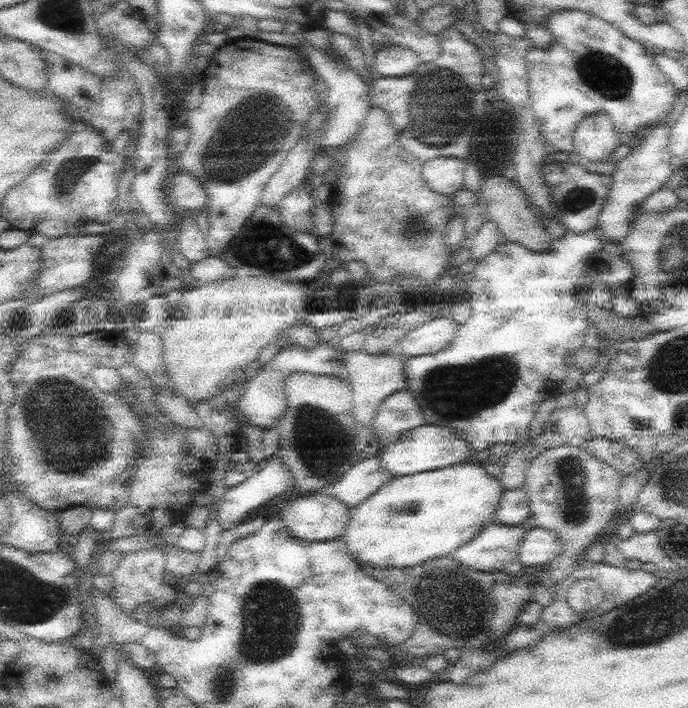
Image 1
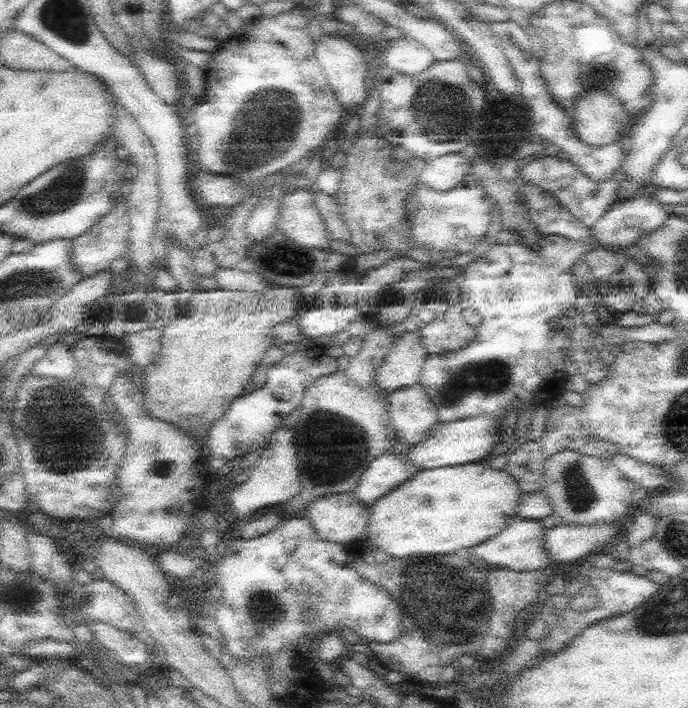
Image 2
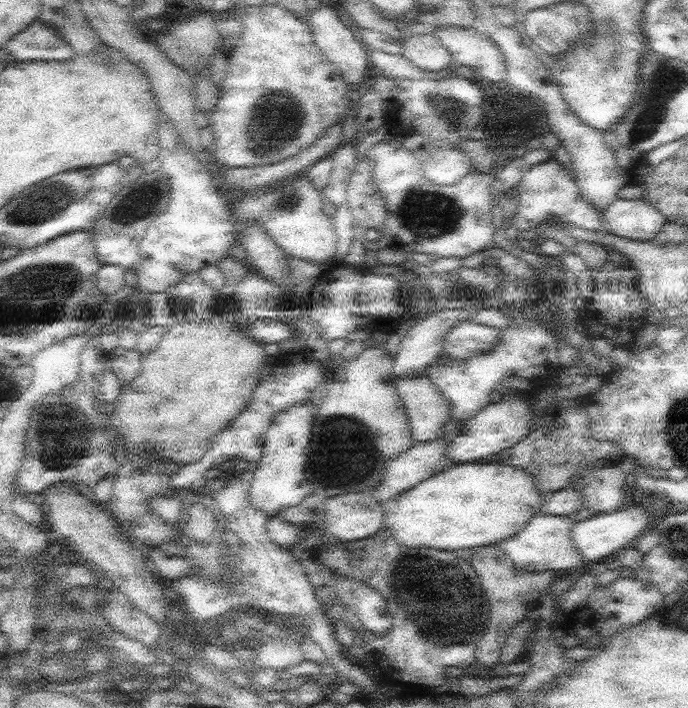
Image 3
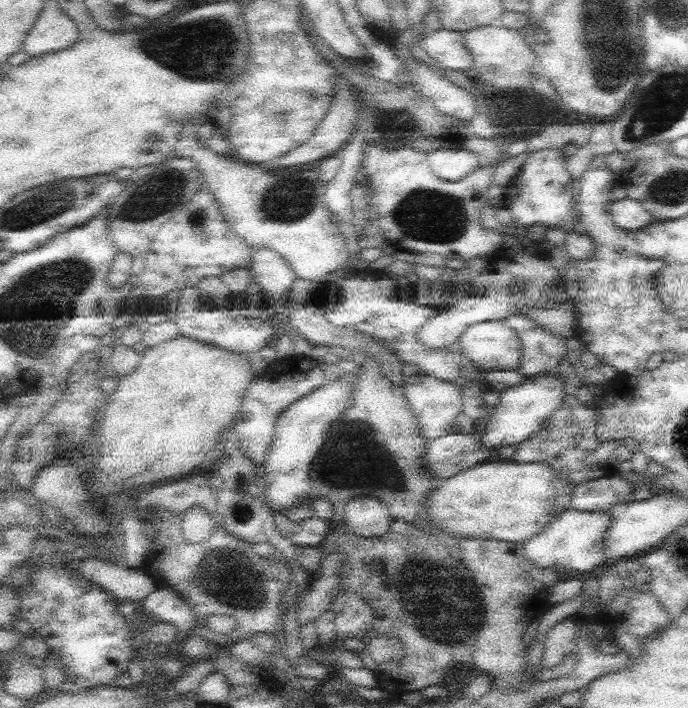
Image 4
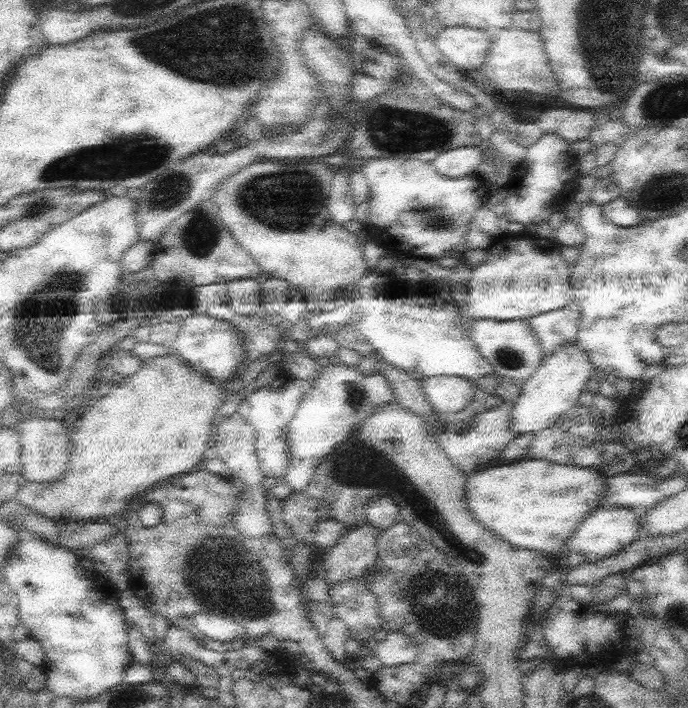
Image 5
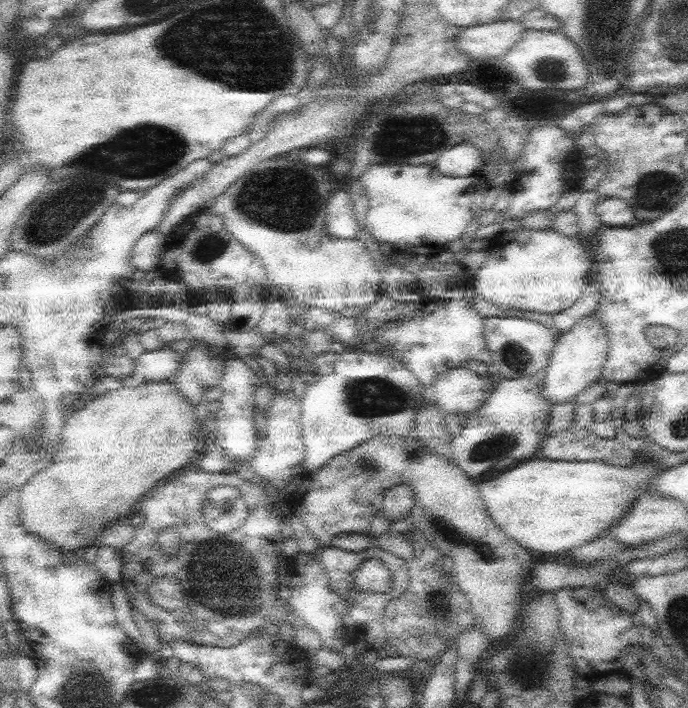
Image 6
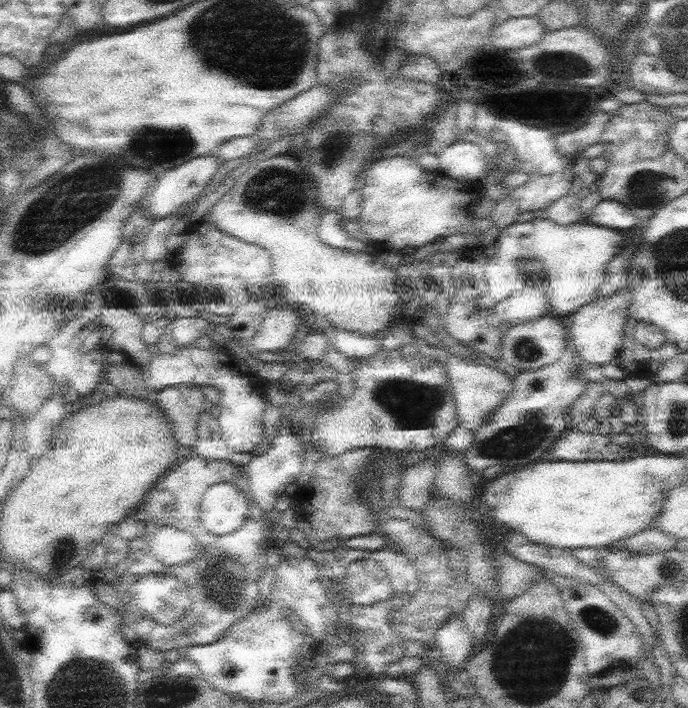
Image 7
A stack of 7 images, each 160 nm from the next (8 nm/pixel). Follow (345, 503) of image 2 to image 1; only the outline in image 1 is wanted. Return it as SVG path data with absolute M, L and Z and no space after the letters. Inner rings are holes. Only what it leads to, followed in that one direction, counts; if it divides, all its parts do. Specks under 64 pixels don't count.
M316 492L316 494L300 496L292 502L288 501L288 504L280 510L280 520L284 522L284 526L292 533L292 536L302 537L307 541L327 541L343 536L350 514L346 504L337 496L330 495L328 492L324 494Z

